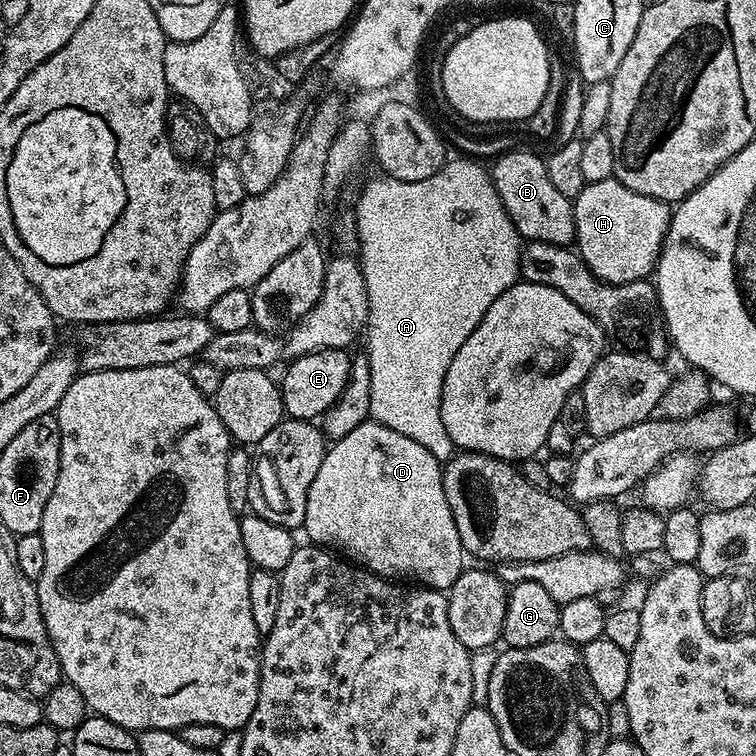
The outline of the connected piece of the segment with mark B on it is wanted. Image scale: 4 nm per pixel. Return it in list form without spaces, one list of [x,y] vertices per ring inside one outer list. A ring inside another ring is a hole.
[[[508,152],[496,160],[496,165],[491,165],[492,181],[498,190],[498,198],[502,198],[502,206],[506,206],[506,214],[514,222],[525,241],[537,240],[551,244],[571,245],[576,238],[574,214],[572,213],[573,201],[567,200],[557,188],[550,183],[550,174],[546,174],[546,160],[543,155],[535,156],[532,152]]]

